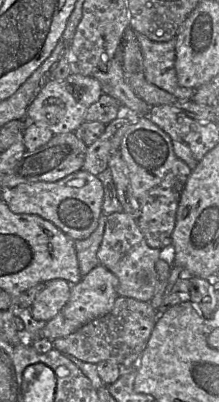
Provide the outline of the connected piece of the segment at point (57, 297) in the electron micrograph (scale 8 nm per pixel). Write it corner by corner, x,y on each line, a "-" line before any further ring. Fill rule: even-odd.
53,279
36,296
31,313
35,320
49,321
54,318
68,302
72,285
63,279

